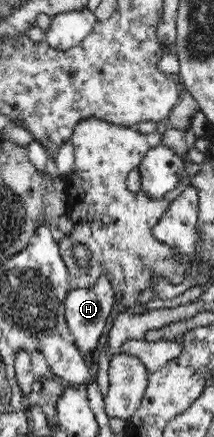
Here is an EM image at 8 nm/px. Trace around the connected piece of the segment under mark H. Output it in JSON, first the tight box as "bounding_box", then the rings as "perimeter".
{"bounding_box":[65,277,117,358],"perimeter":[[[100,277],[93,287],[69,290],[65,307],[73,341],[83,358],[87,357],[97,349],[109,315],[117,309],[109,278]]]}

